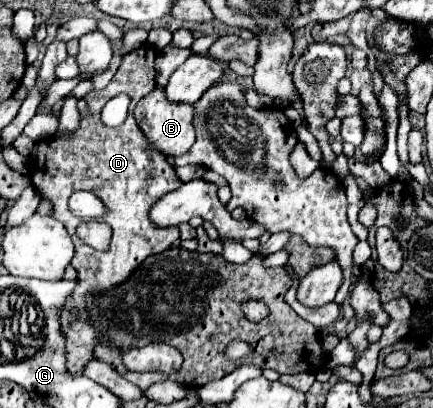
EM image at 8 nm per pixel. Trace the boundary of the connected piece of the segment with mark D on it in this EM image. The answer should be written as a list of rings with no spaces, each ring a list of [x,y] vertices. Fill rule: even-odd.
[[[143,45],[133,53],[125,55],[111,83],[101,91],[91,91],[85,95],[91,107],[91,115],[87,119],[81,119],[79,129],[39,141],[29,155],[33,187],[41,193],[43,199],[51,201],[51,217],[57,217],[57,221],[61,221],[67,227],[75,243],[75,257],[71,265],[77,269],[77,277],[81,283],[63,307],[61,327],[67,337],[67,369],[77,375],[81,373],[85,363],[93,359],[93,347],[99,337],[97,331],[87,323],[85,295],[99,293],[117,283],[123,283],[131,275],[131,271],[139,263],[143,263],[145,257],[169,249],[173,241],[179,239],[179,227],[153,225],[149,219],[149,211],[153,203],[157,203],[157,199],[181,187],[183,181],[177,177],[175,167],[167,161],[167,157],[161,155],[161,151],[153,151],[153,147],[149,147],[149,139],[141,135],[141,127],[137,127],[137,121],[131,115],[137,101],[145,97],[149,91],[153,91],[155,87],[153,61],[155,61],[155,49],[149,45]],[[119,93],[127,93],[131,97],[129,115],[123,125],[107,127],[101,123],[101,109],[111,97]],[[77,189],[95,191],[109,207],[109,213],[103,219],[113,229],[111,245],[107,251],[97,251],[85,245],[75,235],[75,227],[79,225],[79,219],[71,215],[67,207],[67,199]]]

